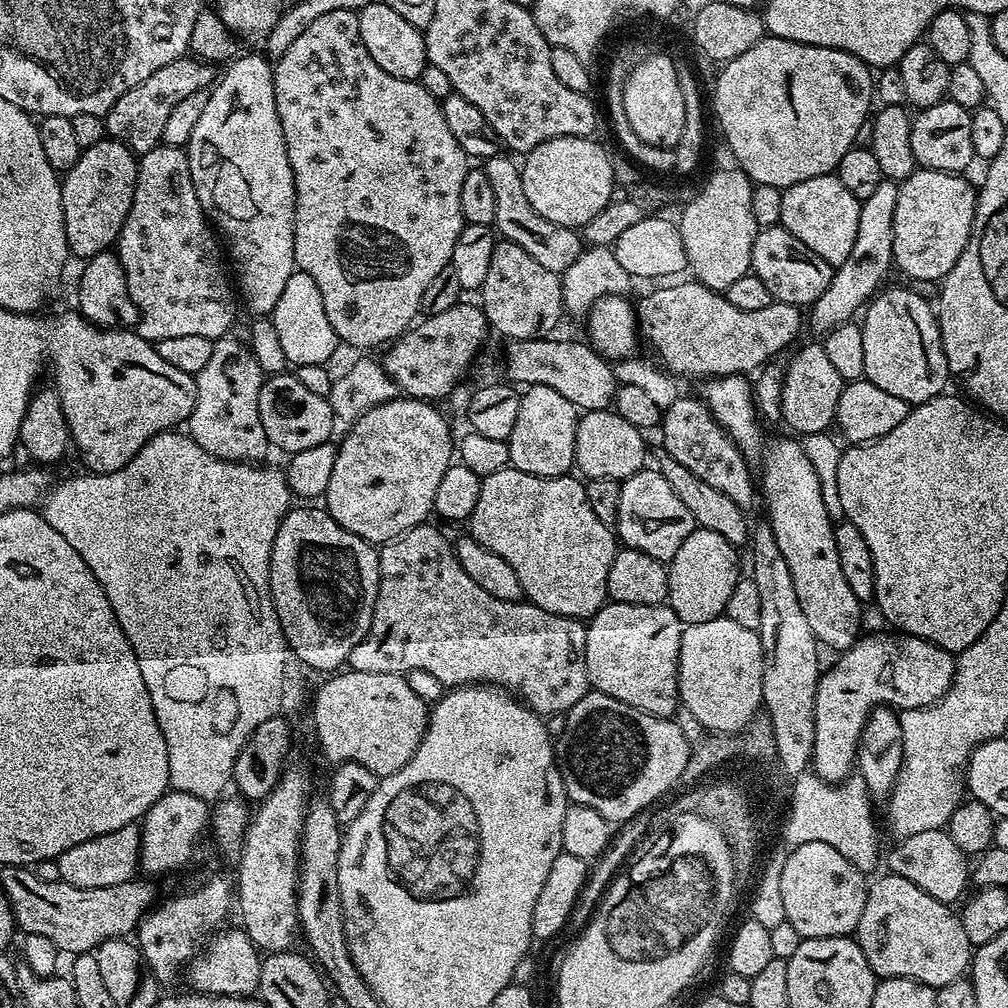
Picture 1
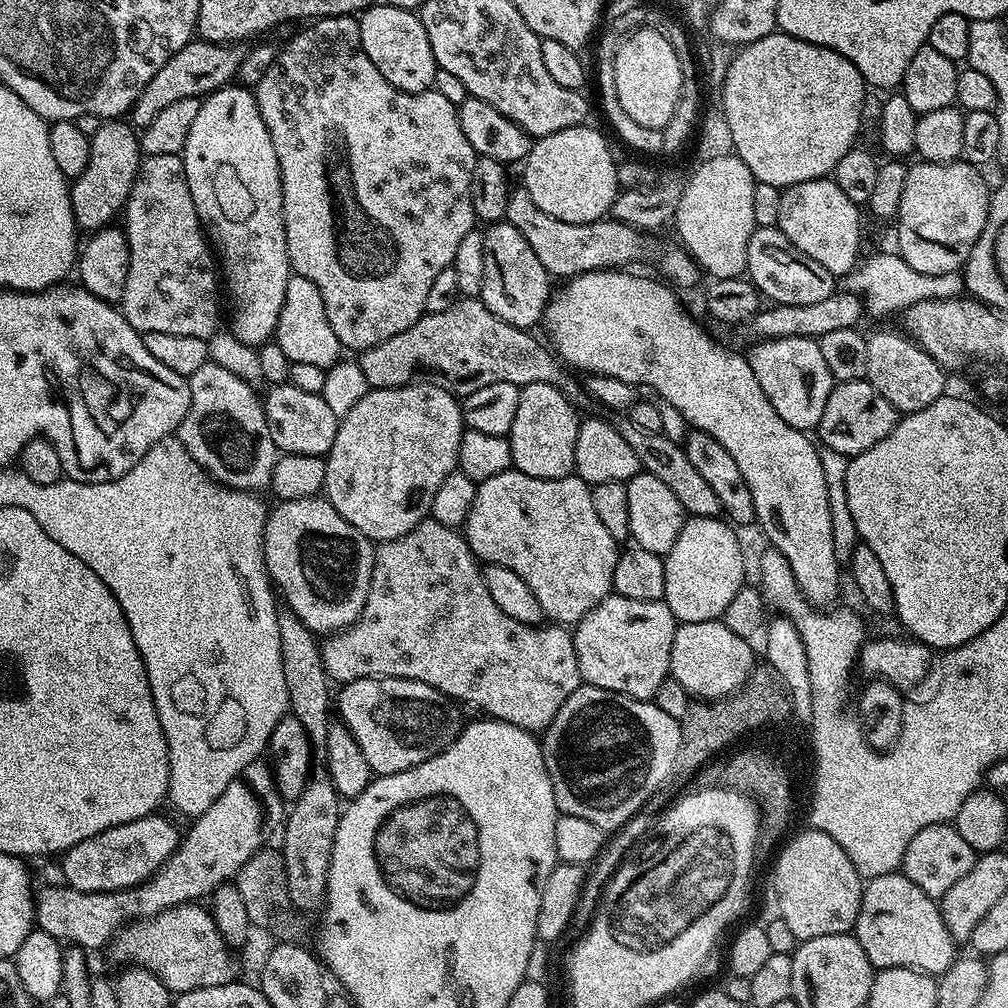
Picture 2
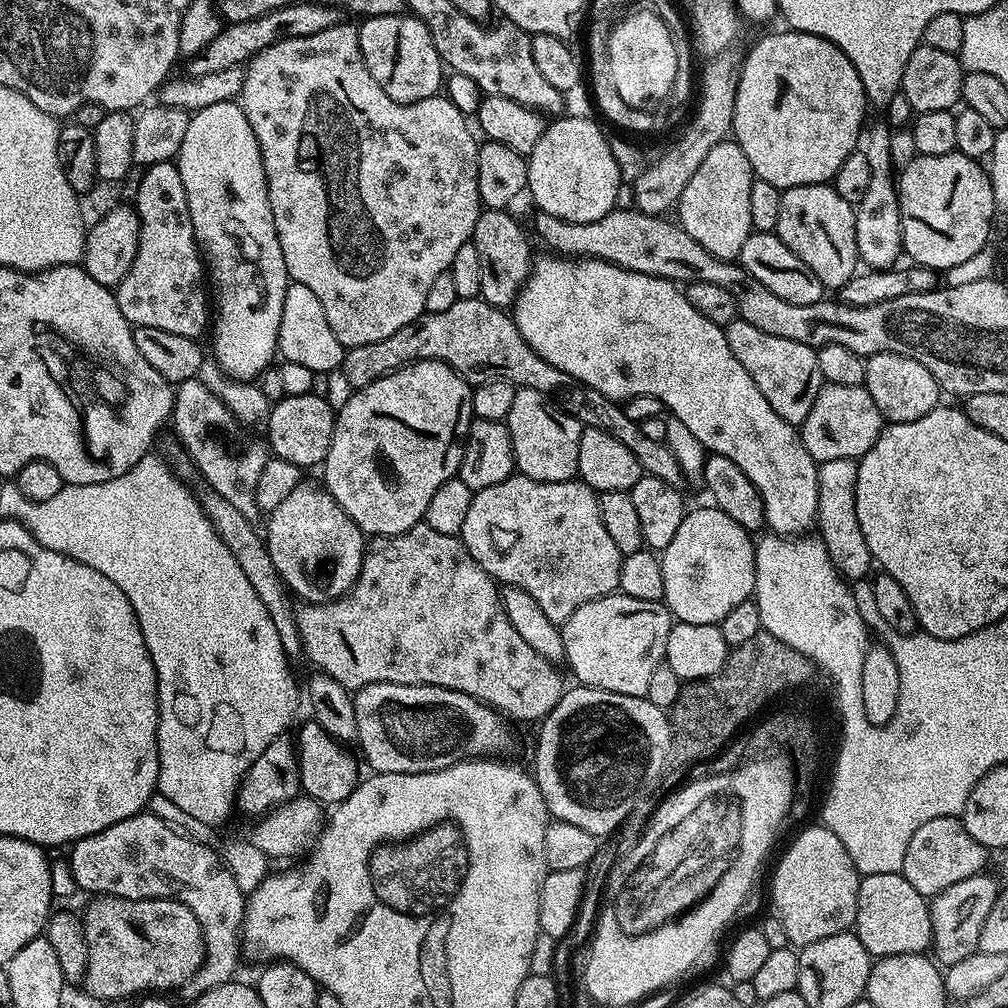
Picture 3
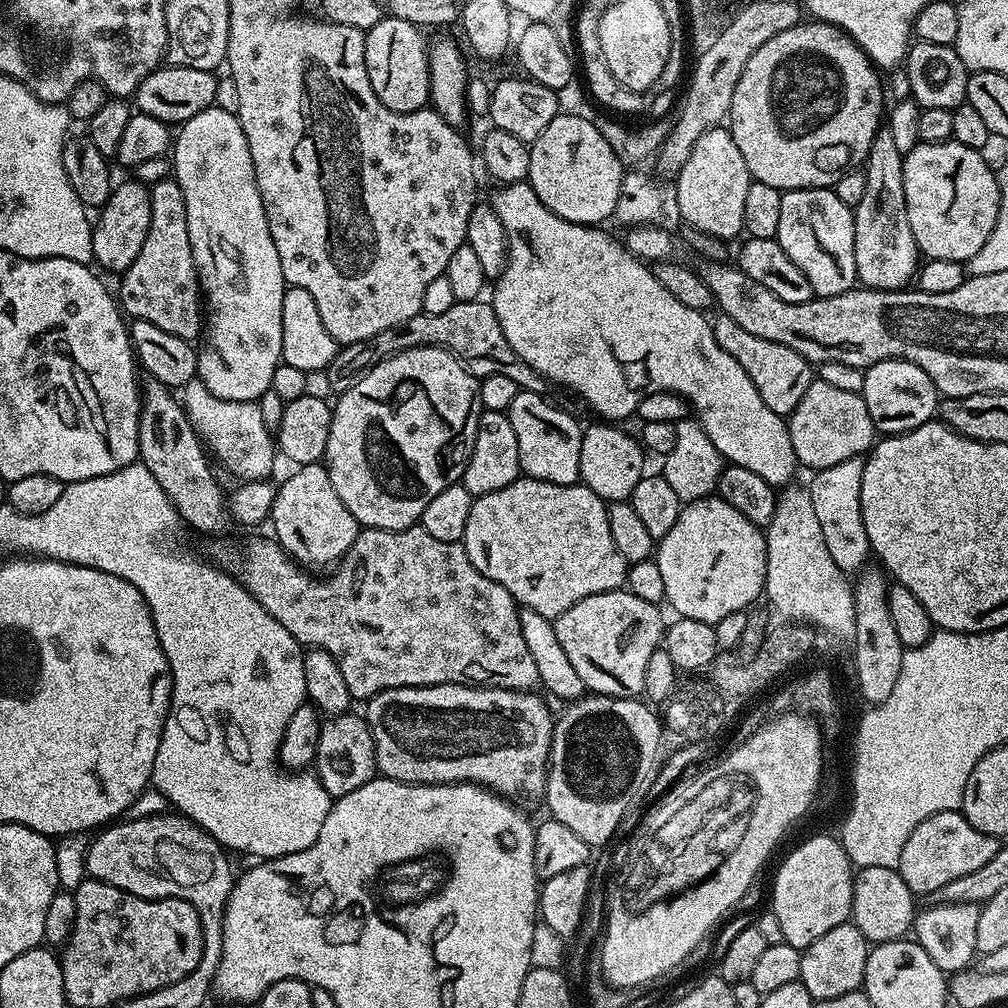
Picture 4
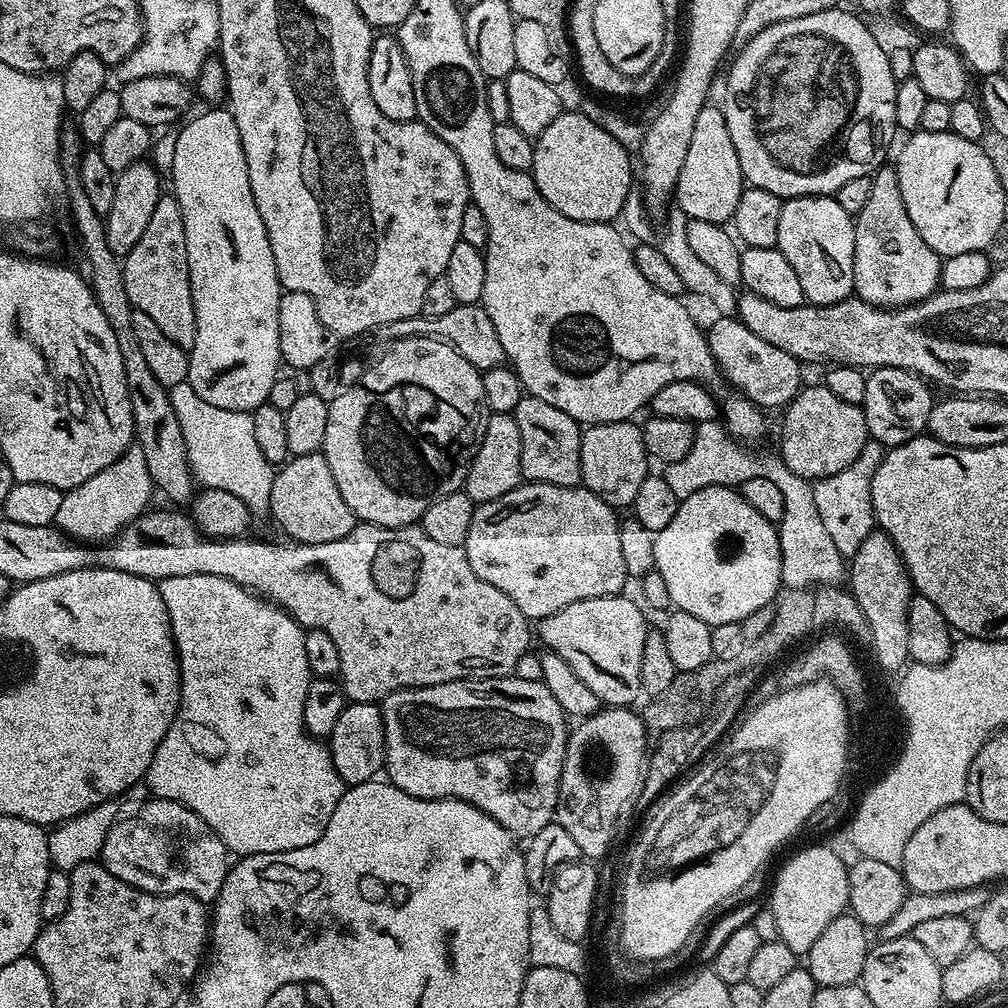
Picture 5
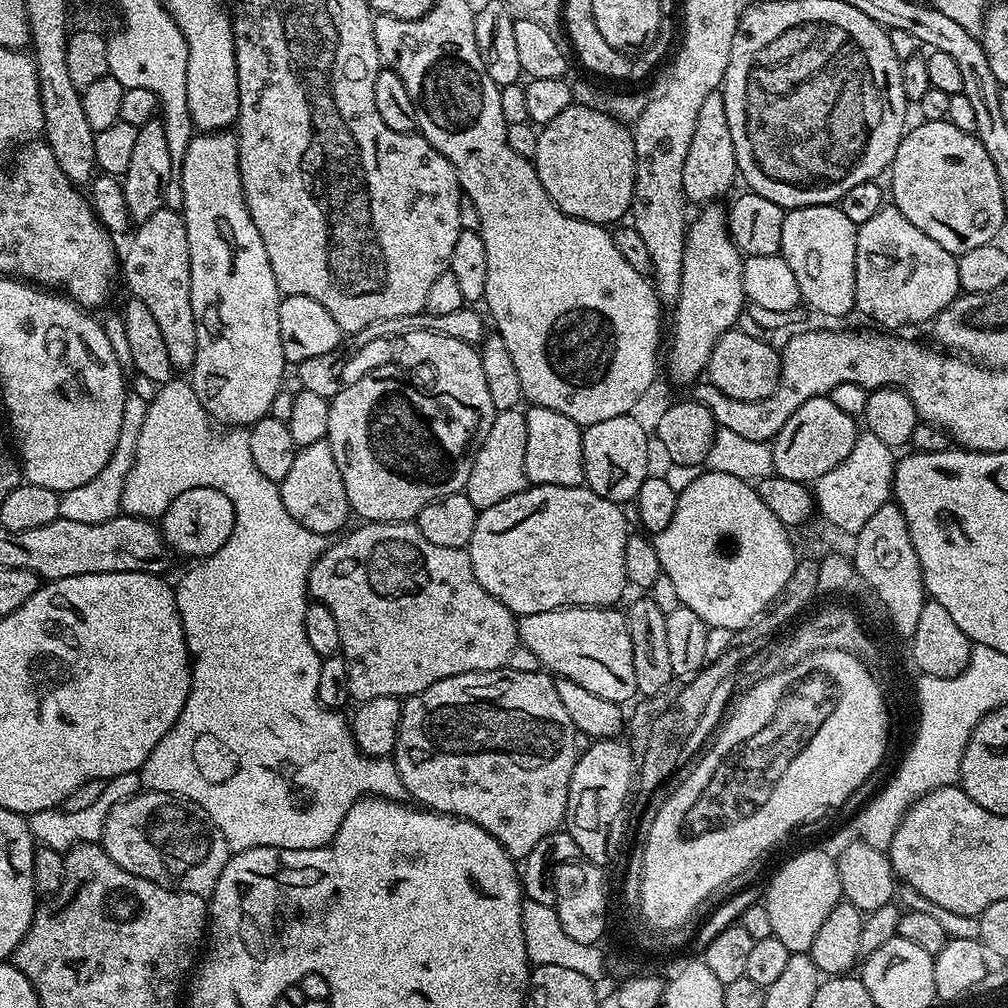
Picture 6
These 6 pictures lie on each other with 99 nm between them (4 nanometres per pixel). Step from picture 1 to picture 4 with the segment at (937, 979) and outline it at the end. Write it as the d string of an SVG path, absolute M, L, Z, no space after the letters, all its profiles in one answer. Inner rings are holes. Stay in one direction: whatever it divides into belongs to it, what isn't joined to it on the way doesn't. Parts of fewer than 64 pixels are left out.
M886 866L859 869L852 881L851 923L862 930L862 934L873 945L907 937L918 911L918 904L912 900L915 900L914 893L908 889L897 869Z

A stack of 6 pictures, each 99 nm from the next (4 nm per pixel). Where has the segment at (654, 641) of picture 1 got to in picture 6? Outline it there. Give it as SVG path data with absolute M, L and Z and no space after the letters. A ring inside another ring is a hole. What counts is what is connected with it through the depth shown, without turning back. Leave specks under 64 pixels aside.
M619 607L555 608L519 617L518 627L519 643L540 659L541 669L618 705L637 695L634 646L630 642L628 617Z

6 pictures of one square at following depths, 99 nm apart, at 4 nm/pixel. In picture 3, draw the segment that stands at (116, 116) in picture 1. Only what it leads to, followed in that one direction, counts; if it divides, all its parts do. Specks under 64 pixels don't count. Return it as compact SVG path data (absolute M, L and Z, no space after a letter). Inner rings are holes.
M295 2L292 5L284 5L280 9L270 10L260 17L250 18L246 22L228 24L221 27L220 33L204 47L197 56L187 61L189 77L198 77L206 74L216 74L218 70L230 70L240 65L247 65L253 56L257 56L262 50L274 46L283 40L290 38L310 38L310 34L322 34L322 30L341 27L342 12L339 8L330 5L318 5L315 2L301 4Z

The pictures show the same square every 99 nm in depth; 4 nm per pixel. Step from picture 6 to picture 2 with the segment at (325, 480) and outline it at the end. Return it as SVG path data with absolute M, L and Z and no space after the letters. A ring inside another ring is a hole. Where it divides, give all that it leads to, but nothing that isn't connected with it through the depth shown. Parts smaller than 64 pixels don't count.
M323 495L281 500L275 506L269 511L264 527L264 567L282 600L284 595L287 611L295 614L313 634L331 634L349 628L362 614L370 594L370 578L376 561L373 541L354 530Z

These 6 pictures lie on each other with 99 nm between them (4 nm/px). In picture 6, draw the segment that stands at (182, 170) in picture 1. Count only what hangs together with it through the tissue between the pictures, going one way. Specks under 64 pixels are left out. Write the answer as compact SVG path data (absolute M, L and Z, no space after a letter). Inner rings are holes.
M159 208L146 222L135 225L131 236L128 249L122 252L122 280L124 276L132 291L129 293L146 302L150 315L158 321L173 369L191 369L198 350L198 334L190 306L190 246L184 217L177 209Z

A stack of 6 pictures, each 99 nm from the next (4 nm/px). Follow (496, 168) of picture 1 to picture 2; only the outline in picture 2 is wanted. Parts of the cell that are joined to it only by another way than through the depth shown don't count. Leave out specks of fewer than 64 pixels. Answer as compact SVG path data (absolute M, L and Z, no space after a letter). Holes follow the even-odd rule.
M523 186L513 187L509 191L506 220L514 226L514 230L520 231L526 242L530 242L538 262L546 266L549 277L552 278L556 276L571 278L587 272L603 272L616 270L621 266L636 266L632 264L638 263L639 260L652 260L655 256L656 264L660 267L659 275L677 289L692 288L699 282L700 276L702 277L700 263L679 243L664 244L656 252L656 244L652 241L651 235L611 218L585 224L571 224L562 222L562 218L550 218L550 214L534 206L534 198L530 198L530 194Z

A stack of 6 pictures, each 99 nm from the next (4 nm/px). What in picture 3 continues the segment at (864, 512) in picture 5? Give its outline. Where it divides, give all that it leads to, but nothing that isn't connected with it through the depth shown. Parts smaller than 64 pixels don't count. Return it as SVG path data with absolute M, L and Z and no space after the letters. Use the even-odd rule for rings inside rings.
M830 458L819 461L818 514L815 527L818 529L820 540L830 554L832 565L848 582L865 579L869 575L867 572L874 568L870 546L866 546L862 526L858 526L858 510L854 510L854 490L857 482L858 463L856 460Z

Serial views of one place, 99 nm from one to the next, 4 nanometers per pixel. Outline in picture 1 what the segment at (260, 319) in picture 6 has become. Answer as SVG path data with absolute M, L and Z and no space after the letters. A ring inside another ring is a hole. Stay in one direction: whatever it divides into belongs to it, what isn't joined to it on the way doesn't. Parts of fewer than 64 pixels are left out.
M241 54L223 69L225 72L208 92L206 110L202 110L198 117L186 151L198 202L215 231L228 239L229 248L226 248L226 252L232 255L230 268L234 273L235 287L243 303L244 300L248 303L249 310L253 312L251 315L264 318L271 314L274 306L278 306L278 298L286 287L286 281L292 272L297 271L294 258L296 191L290 158L286 154L282 122L278 122L278 110L274 102L273 65L263 55L252 55Z

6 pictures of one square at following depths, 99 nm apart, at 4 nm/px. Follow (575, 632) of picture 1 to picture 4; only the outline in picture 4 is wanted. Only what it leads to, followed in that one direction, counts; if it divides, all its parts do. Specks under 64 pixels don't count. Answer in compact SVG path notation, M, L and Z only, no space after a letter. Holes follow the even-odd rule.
M413 526L406 530L391 532L381 528L364 528L358 535L354 546L340 558L335 565L333 574L329 580L312 580L313 573L305 570L291 556L285 552L281 544L276 543L275 539L264 536L252 536L245 544L231 544L228 538L216 538L209 546L208 552L217 565L223 567L229 576L238 577L242 587L267 610L302 646L308 648L321 648L326 650L338 662L338 670L342 670L342 678L346 678L346 686L350 686L350 694L353 701L367 702L380 692L385 692L391 688L425 688L431 684L471 684L482 688L509 688L526 692L535 689L540 684L538 666L534 666L534 658L530 655L530 649L522 638L522 626L520 625L520 608L516 599L504 589L498 582L486 578L482 570L470 562L466 554L463 543L438 542L438 538L426 534L426 530L419 526Z

